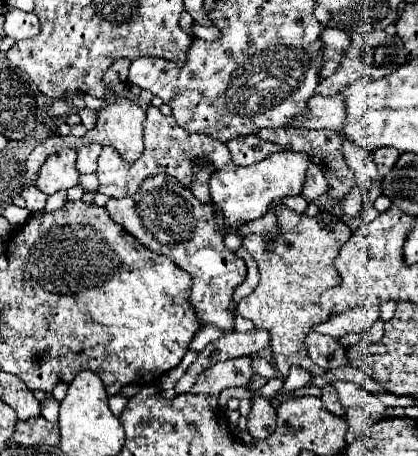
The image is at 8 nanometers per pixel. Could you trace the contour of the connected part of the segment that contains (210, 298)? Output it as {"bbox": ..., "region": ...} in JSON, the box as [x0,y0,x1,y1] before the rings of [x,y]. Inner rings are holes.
{"bbox":[107,175,247,333],"region":[[[155,175],[149,177],[135,195],[123,197],[123,199],[109,199],[107,201],[107,211],[113,217],[113,221],[117,221],[131,237],[135,237],[141,245],[145,245],[149,251],[159,253],[163,257],[169,257],[175,265],[179,265],[183,271],[187,271],[193,277],[193,293],[191,293],[191,305],[195,309],[199,327],[205,325],[217,325],[223,333],[231,333],[233,331],[233,293],[237,289],[237,285],[241,285],[247,277],[247,269],[243,259],[239,259],[237,255],[233,255],[225,245],[223,245],[223,237],[215,231],[217,225],[221,225],[221,217],[217,217],[217,211],[213,209],[213,205],[201,205],[191,189],[187,189],[185,185],[181,185],[179,181],[173,181],[173,177],[169,175]]]}

